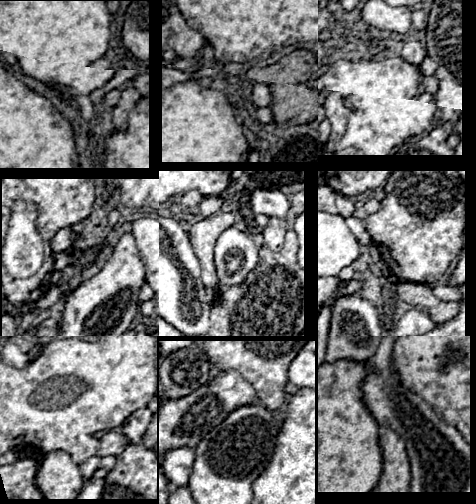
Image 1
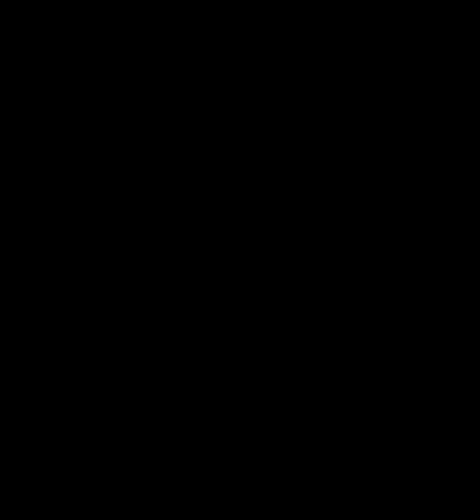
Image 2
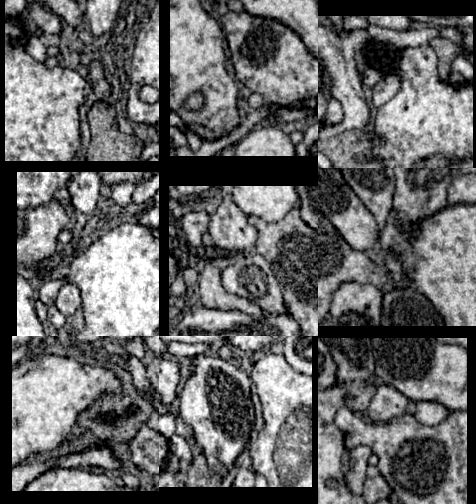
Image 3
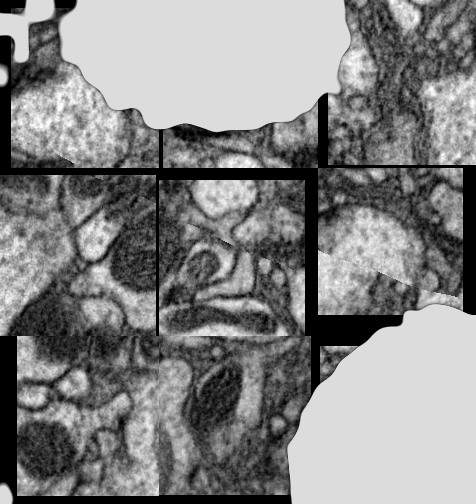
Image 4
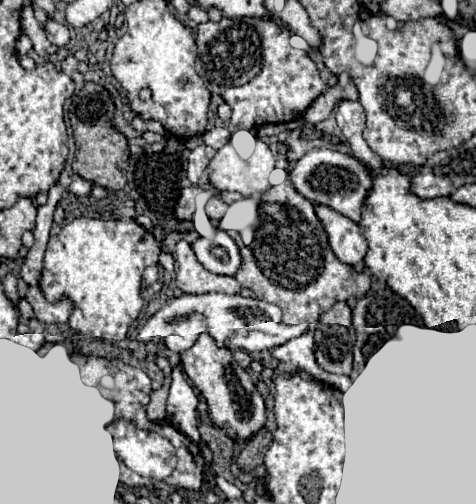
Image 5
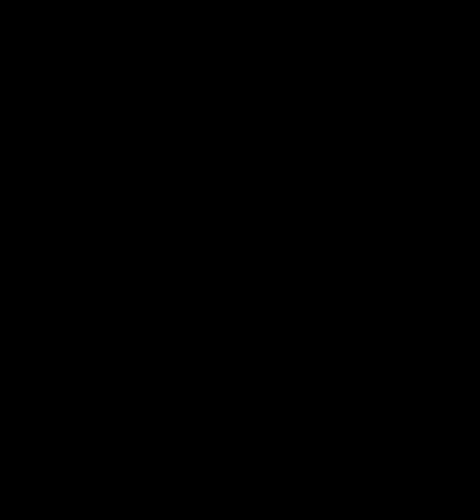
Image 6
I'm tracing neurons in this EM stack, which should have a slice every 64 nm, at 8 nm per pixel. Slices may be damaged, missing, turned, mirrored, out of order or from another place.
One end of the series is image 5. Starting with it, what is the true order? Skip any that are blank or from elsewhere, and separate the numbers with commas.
5, 1, 4, 3

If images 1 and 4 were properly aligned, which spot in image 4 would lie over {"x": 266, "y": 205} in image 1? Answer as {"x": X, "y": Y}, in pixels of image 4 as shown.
{"x": 279, "y": 224}

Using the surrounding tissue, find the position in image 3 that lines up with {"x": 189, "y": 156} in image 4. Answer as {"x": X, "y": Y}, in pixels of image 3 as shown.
{"x": 317, "y": 130}

